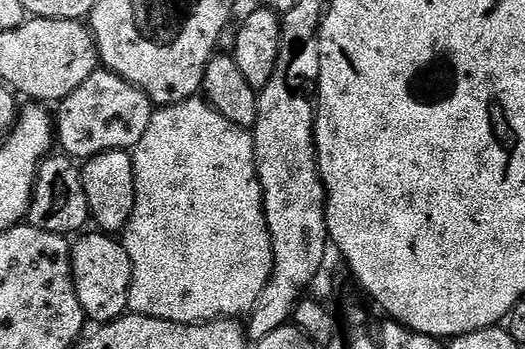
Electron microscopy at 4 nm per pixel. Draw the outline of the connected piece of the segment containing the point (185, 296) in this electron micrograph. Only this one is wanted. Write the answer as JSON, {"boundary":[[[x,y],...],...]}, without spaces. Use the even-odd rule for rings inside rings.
{"boundary":[[[195,96],[180,104],[155,109],[152,120],[148,124],[148,132],[144,132],[144,136],[134,147],[132,157],[134,159],[136,200],[132,208],[132,216],[128,220],[125,230],[120,234],[122,247],[128,252],[128,260],[132,260],[129,309],[140,316],[179,322],[189,326],[200,322],[217,322],[219,318],[238,320],[249,315],[256,300],[260,300],[260,292],[266,287],[266,282],[274,267],[272,257],[274,249],[268,232],[266,213],[262,207],[262,185],[256,172],[253,133],[232,124],[232,120],[224,120],[224,116],[220,116],[220,112],[212,109],[209,102]]]}

